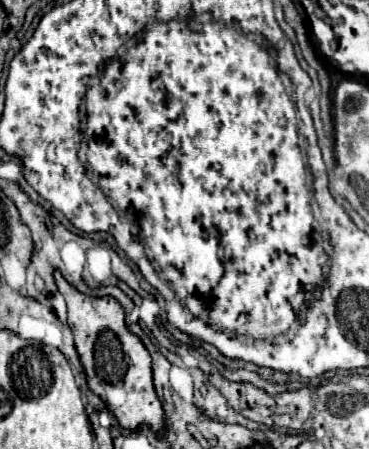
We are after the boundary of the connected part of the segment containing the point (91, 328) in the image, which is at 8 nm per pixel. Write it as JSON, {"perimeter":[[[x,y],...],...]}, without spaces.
{"perimeter":[[[55,271],[53,277],[55,277],[59,293],[65,297],[65,303],[67,303],[67,325],[73,331],[75,347],[77,347],[89,389],[105,401],[107,409],[117,417],[117,421],[123,429],[133,431],[141,423],[147,423],[157,433],[163,427],[163,407],[161,407],[161,401],[157,399],[157,393],[153,389],[151,357],[149,357],[145,345],[141,343],[141,339],[137,335],[133,335],[129,331],[129,327],[125,325],[125,309],[121,307],[121,303],[115,297],[89,297],[89,295],[77,291],[73,285],[69,285],[65,281],[61,271]]]}

